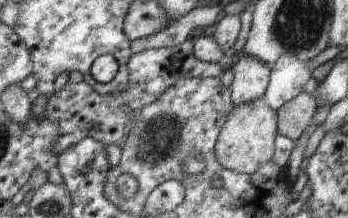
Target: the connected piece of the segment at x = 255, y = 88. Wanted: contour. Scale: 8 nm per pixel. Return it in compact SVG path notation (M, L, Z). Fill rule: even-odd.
M235 56L235 60L229 62L233 70L233 82L229 86L231 102L233 106L243 106L249 102L259 100L265 94L265 88L269 84L269 66L251 58L251 56Z

